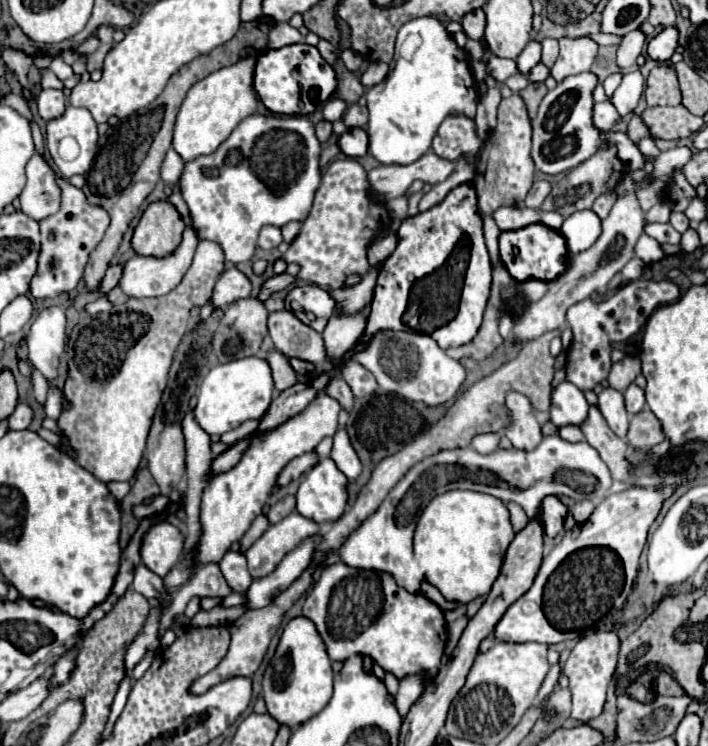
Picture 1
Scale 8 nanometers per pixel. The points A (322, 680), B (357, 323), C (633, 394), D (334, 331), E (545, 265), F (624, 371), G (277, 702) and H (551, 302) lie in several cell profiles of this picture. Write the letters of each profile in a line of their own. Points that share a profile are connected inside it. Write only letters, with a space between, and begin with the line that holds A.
A G
B D
C
E
F
H

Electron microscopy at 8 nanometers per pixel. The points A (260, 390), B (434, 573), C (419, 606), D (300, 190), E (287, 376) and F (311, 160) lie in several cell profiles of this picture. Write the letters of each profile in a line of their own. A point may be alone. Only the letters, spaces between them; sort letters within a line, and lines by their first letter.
A
B
C
D F
E

